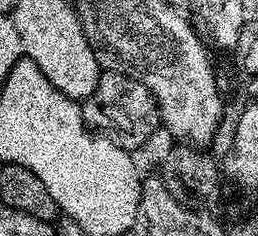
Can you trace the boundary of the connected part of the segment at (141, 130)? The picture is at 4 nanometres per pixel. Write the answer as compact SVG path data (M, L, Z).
M99 73L96 88L81 103L81 108L82 119L91 131L101 132L127 152L134 152L160 130L158 105L150 90L123 74Z

